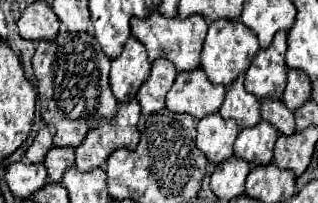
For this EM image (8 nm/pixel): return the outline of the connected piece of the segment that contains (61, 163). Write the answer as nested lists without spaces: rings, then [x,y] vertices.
[[[72,146],[50,148],[50,154],[46,154],[44,158],[44,166],[48,170],[48,182],[60,182],[64,170],[74,166],[74,148]]]

